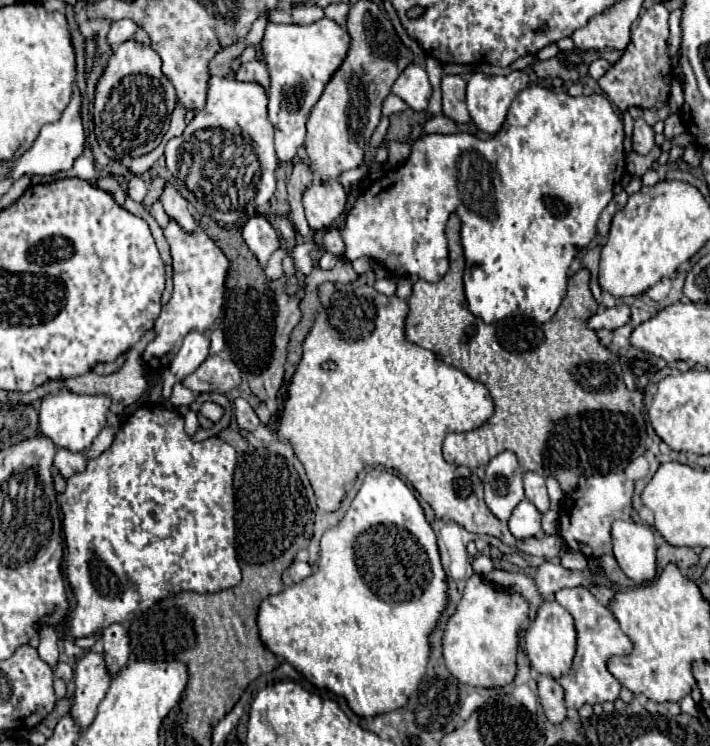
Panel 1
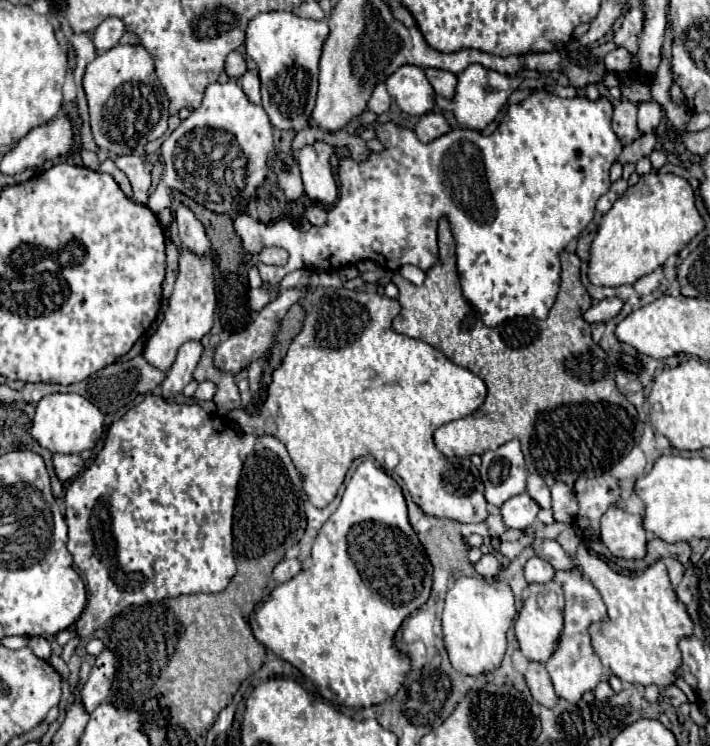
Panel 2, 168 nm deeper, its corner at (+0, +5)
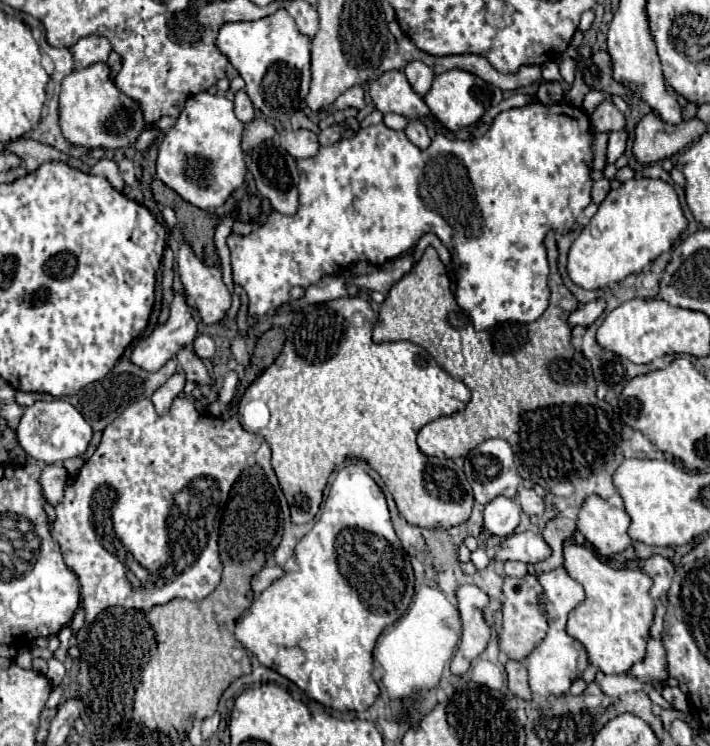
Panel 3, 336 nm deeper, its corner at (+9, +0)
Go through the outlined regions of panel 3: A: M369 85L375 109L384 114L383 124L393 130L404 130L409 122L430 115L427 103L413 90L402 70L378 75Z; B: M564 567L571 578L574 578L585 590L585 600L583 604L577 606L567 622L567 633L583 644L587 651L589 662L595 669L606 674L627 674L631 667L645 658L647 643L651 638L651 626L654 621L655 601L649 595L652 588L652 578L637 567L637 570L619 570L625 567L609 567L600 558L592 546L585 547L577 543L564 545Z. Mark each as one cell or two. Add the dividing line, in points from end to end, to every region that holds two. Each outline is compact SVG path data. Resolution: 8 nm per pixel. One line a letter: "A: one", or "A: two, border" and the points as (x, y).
A: two, border (384, 115), (387, 112), (395, 112), (413, 119)
B: one

